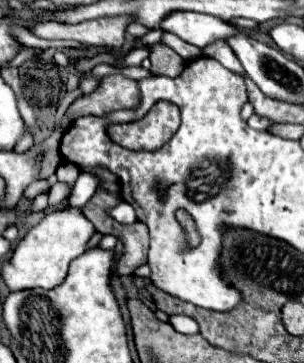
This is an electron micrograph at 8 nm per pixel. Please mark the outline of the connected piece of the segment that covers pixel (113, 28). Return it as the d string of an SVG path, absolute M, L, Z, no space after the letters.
M97 18L85 20L81 24L35 24L31 32L37 38L45 40L77 40L91 46L103 48L121 48L125 42L125 28L131 24L133 18Z

